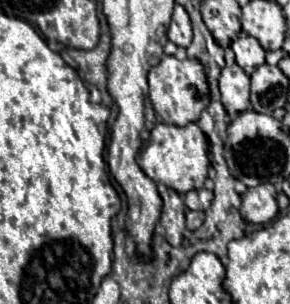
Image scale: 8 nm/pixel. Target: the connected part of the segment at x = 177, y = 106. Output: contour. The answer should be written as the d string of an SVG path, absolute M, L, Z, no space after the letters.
M164 56L158 66L148 72L150 84L150 100L154 104L154 112L159 121L172 126L186 126L190 122L198 122L200 112L210 102L210 88L204 74L204 68L196 60L178 60L174 56Z

